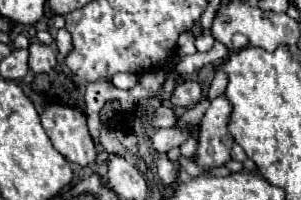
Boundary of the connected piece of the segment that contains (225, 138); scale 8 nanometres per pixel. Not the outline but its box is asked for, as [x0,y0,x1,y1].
[195,96,233,168]

